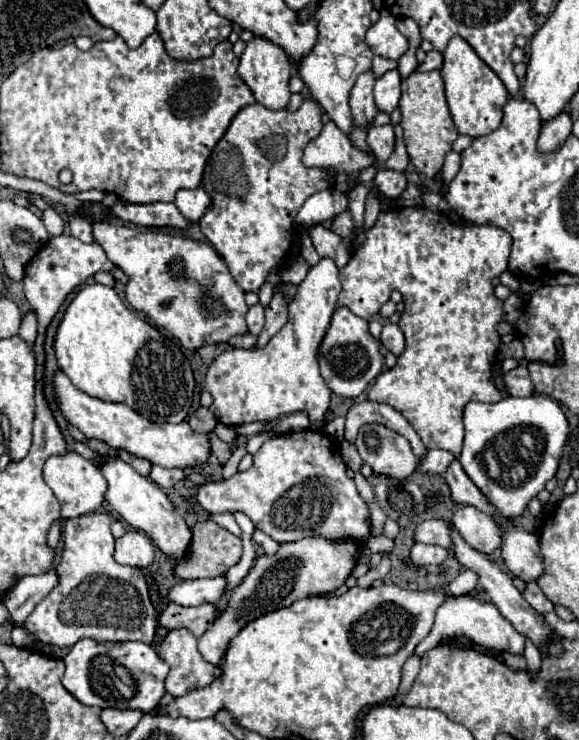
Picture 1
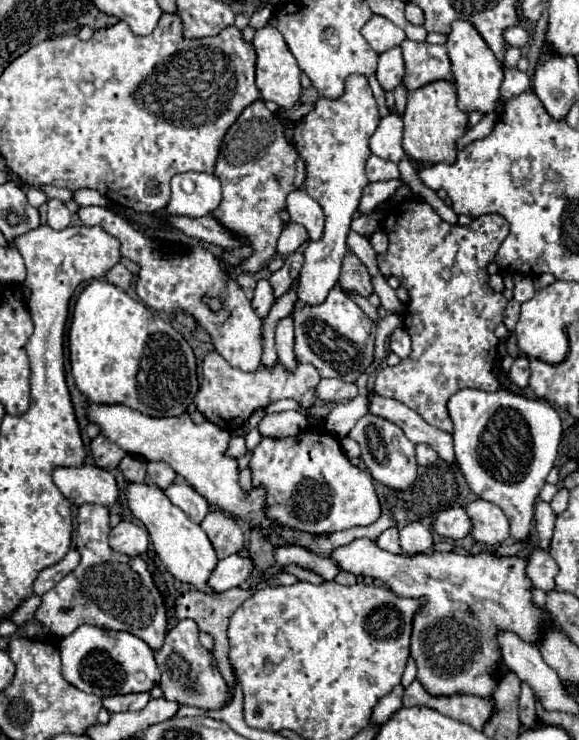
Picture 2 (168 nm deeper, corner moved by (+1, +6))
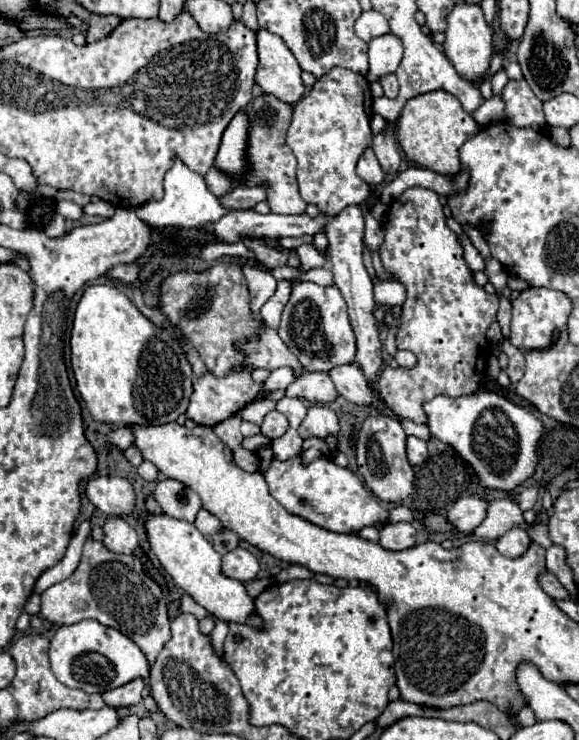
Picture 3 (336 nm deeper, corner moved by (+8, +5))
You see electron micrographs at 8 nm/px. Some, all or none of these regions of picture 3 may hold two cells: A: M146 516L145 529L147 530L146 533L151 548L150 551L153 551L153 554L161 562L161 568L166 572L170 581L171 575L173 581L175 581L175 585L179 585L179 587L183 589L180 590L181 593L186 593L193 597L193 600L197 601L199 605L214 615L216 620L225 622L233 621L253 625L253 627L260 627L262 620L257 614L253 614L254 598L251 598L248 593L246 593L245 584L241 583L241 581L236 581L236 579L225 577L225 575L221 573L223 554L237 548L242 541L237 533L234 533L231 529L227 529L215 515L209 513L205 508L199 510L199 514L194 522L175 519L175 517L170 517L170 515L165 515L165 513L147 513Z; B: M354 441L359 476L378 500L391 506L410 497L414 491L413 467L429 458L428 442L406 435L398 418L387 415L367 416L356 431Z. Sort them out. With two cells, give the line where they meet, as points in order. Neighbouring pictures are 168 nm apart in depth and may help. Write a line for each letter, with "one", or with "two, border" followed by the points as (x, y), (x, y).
A: two, border (194, 522), (194, 526), (204, 538), (222, 555)
B: two, border (408, 436), (405, 441), (405, 453), (406, 459), (413, 466)

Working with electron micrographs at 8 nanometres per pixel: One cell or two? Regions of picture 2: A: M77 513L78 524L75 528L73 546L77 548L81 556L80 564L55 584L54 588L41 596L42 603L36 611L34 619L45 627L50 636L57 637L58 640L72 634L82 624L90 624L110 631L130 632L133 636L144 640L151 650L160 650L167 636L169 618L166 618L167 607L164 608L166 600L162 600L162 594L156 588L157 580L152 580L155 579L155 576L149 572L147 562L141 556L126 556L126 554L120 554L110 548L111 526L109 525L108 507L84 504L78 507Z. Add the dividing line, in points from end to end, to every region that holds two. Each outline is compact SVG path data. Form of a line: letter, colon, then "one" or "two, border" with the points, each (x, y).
A: one

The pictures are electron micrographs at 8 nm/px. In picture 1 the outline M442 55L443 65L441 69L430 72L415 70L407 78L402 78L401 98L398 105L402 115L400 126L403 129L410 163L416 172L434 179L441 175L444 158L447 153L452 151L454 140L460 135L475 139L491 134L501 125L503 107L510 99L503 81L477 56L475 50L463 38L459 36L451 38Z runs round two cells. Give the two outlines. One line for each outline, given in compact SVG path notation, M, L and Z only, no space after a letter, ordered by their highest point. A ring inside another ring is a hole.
M459 36L451 38L442 55L440 74L444 80L446 102L458 134L473 139L491 134L501 125L503 107L510 99L505 84Z
M440 69L430 72L415 70L407 78L402 78L398 109L402 115L400 126L411 165L416 172L437 178L442 173L445 156L452 151L454 140L460 136L446 102Z

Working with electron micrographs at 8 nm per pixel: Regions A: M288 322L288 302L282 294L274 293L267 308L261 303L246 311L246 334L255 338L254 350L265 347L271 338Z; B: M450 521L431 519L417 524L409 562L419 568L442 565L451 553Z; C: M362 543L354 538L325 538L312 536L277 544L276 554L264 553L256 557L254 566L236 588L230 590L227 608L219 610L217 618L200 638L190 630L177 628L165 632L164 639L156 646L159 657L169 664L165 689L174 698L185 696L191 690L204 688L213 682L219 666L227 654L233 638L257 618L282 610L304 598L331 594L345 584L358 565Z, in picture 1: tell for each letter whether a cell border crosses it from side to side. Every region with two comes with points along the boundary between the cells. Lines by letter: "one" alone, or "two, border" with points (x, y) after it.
A: two, border (264, 308), (262, 328), (254, 337)
B: two, border (414, 543), (421, 542), (440, 545), (448, 550)
C: two, border (198, 639), (198, 652), (206, 661), (217, 668)

